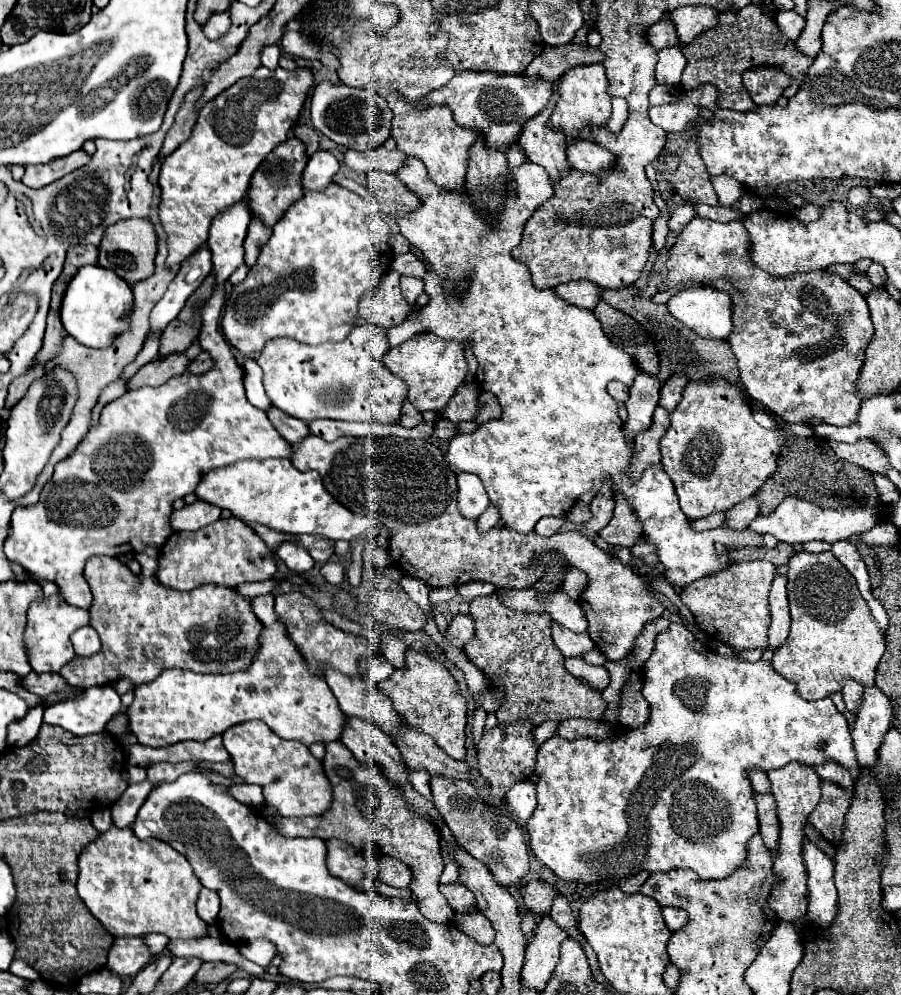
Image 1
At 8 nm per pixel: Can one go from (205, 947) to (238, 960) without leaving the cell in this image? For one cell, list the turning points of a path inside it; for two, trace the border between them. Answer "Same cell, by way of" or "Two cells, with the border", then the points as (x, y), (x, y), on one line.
Same cell, by way of (222, 955)

